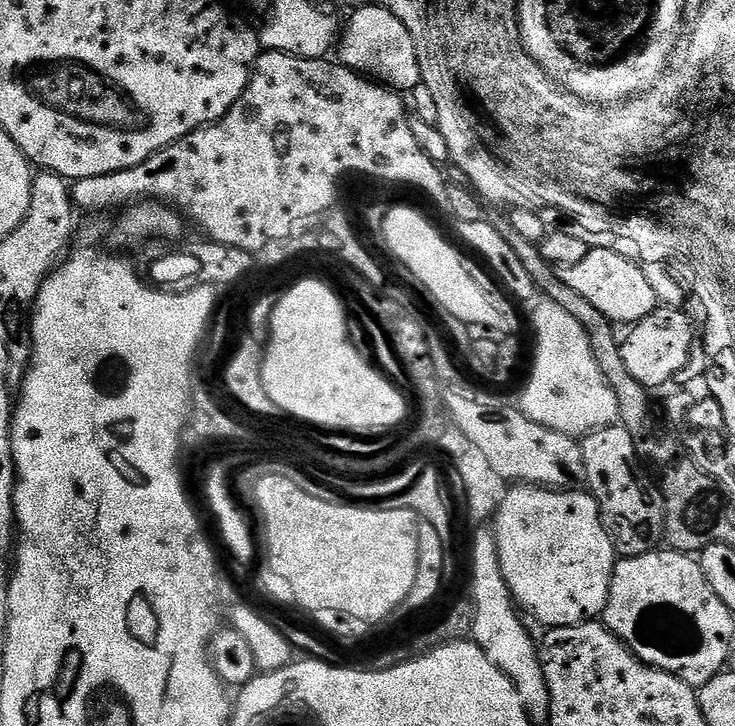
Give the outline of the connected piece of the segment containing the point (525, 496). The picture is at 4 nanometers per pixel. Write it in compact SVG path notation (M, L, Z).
M520 482L503 493L494 513L500 569L512 591L512 598L523 609L533 612L548 628L580 624L599 617L608 601L612 572L616 569L618 548L604 528L598 502L591 492L576 491L580 490L557 490Z

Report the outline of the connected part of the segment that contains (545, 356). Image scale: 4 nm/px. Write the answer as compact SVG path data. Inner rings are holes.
M547 298L541 301L532 316L536 327L536 361L532 364L528 385L518 399L520 411L547 428L577 438L587 436L595 428L615 425L620 419L618 396L594 358L586 330L578 318L566 314L562 306Z

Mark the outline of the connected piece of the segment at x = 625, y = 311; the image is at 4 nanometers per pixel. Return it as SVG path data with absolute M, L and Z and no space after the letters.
M593 248L582 262L559 269L558 275L566 286L570 286L570 290L582 294L582 298L586 298L586 302L590 302L590 306L611 320L613 325L631 326L658 307L656 288L643 271L647 272L637 261L627 260L614 250Z

